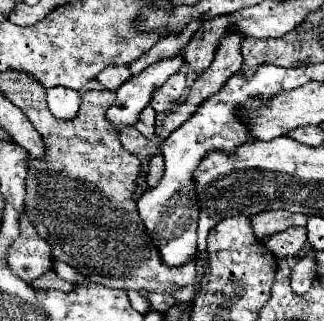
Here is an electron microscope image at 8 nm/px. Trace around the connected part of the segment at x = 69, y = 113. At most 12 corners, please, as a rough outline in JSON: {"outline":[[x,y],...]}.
{"outline":[[49,88],[47,104],[59,120],[79,112],[79,92]]}

